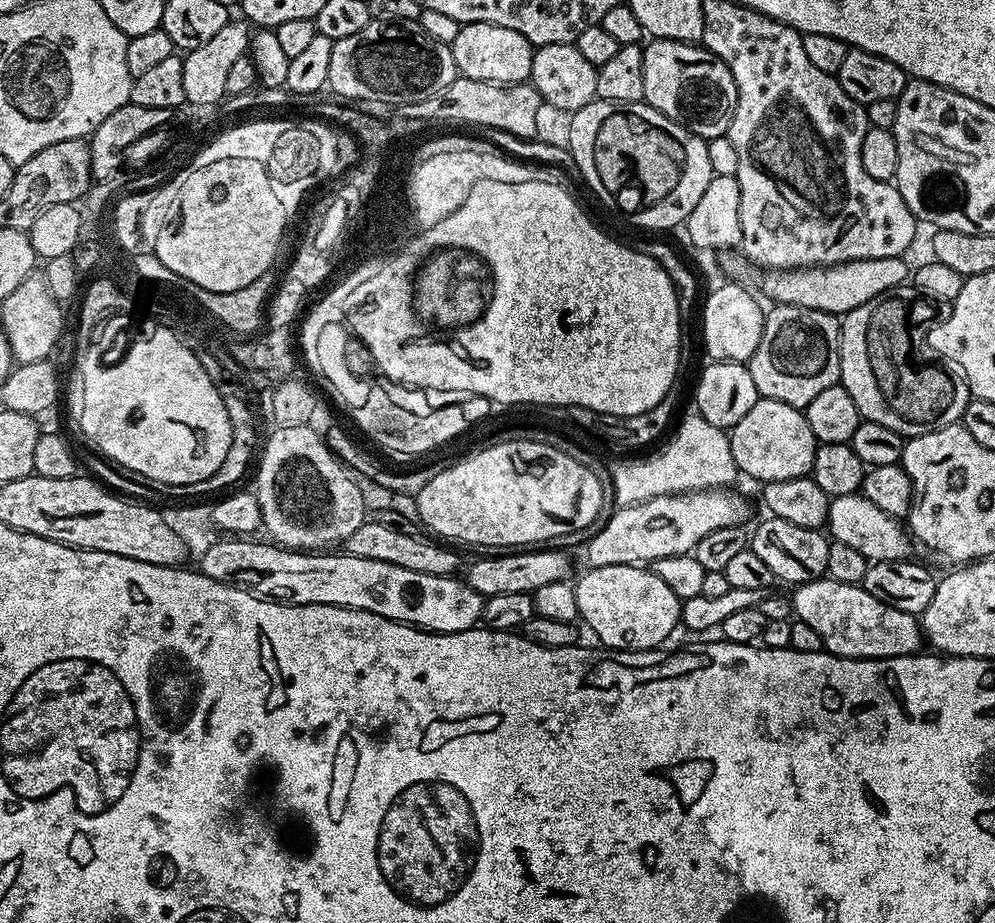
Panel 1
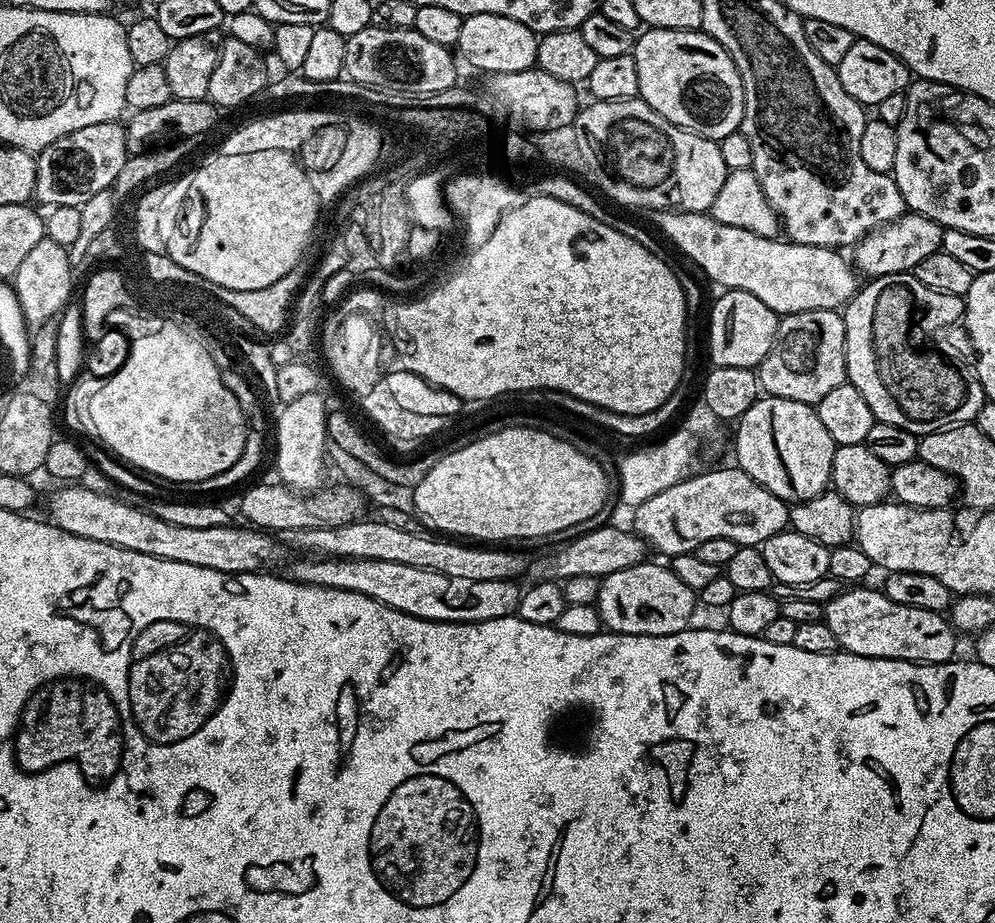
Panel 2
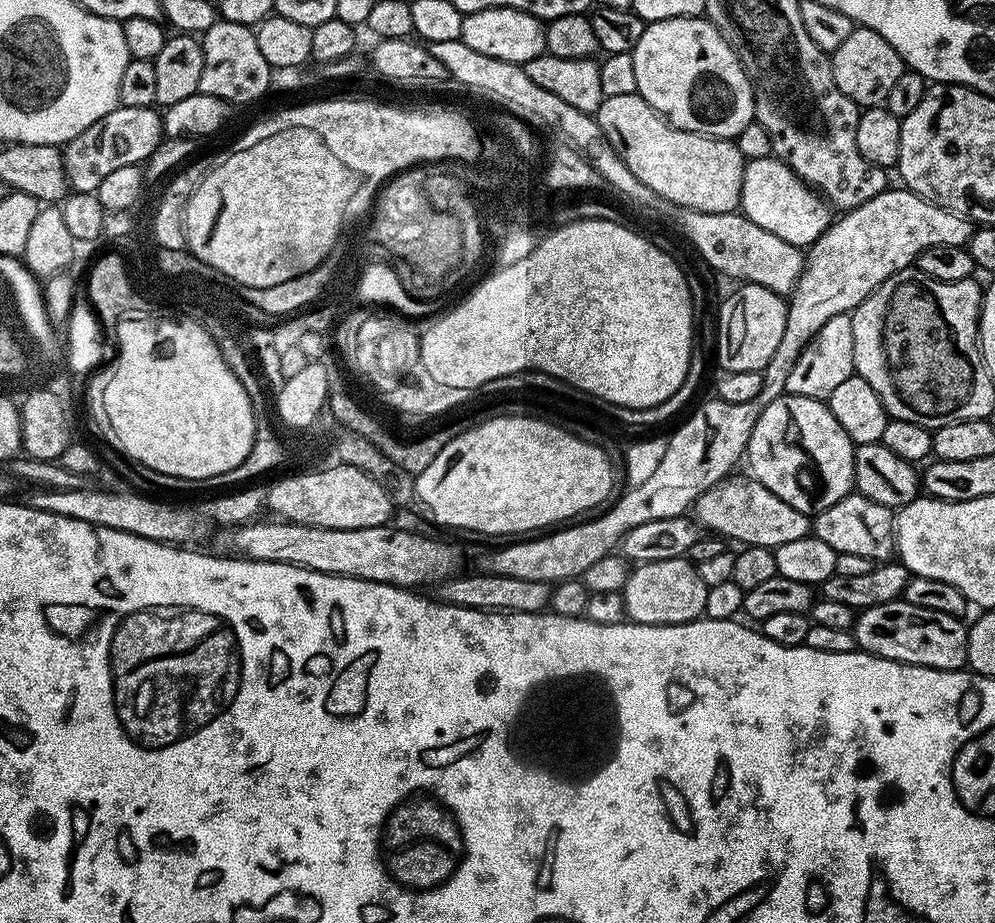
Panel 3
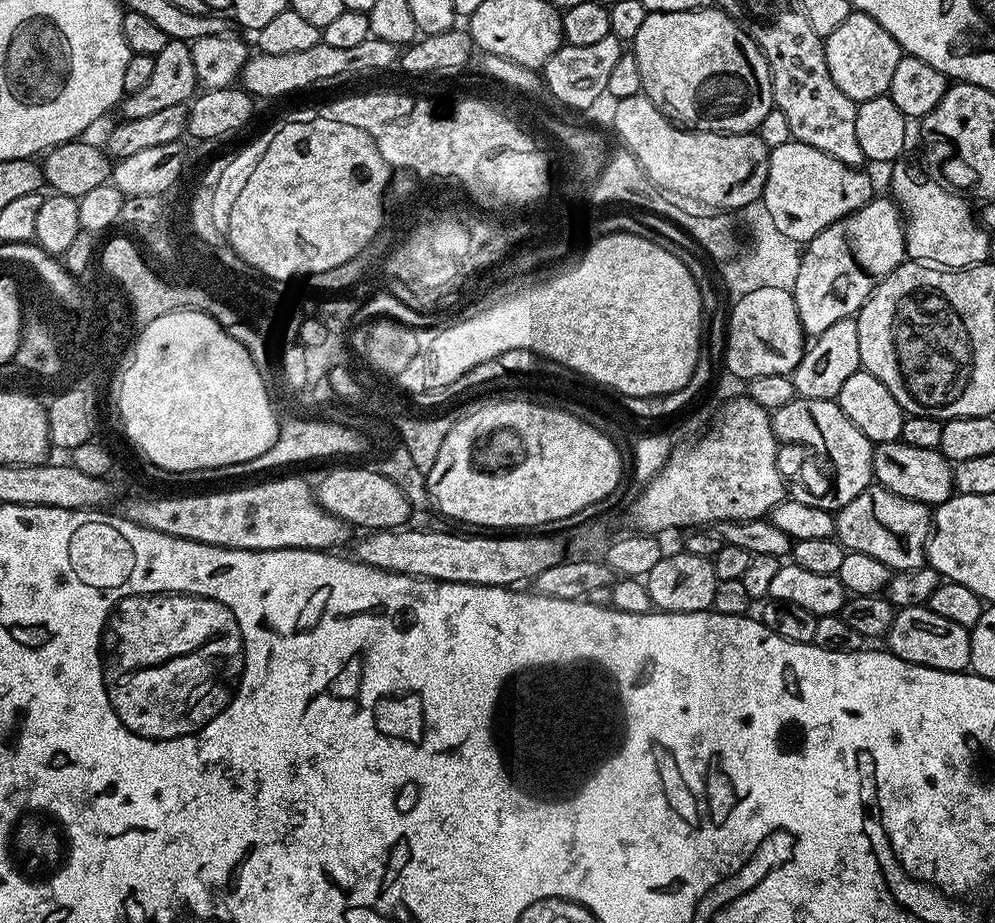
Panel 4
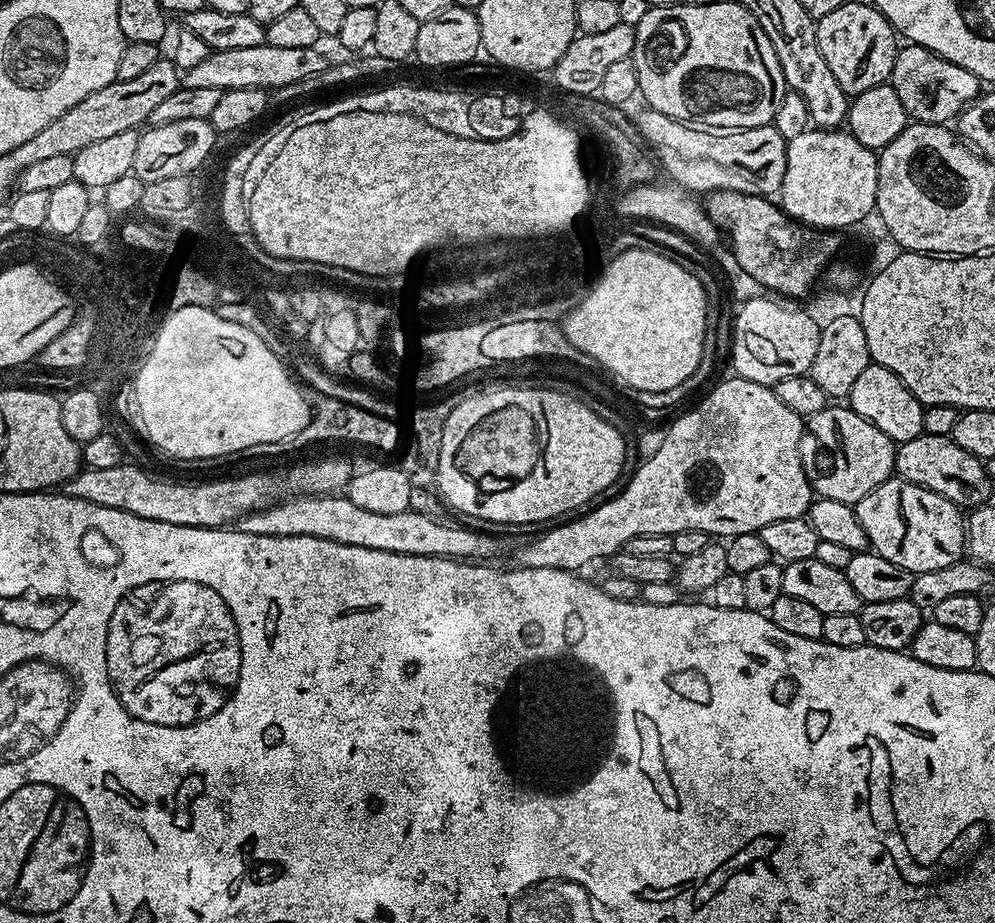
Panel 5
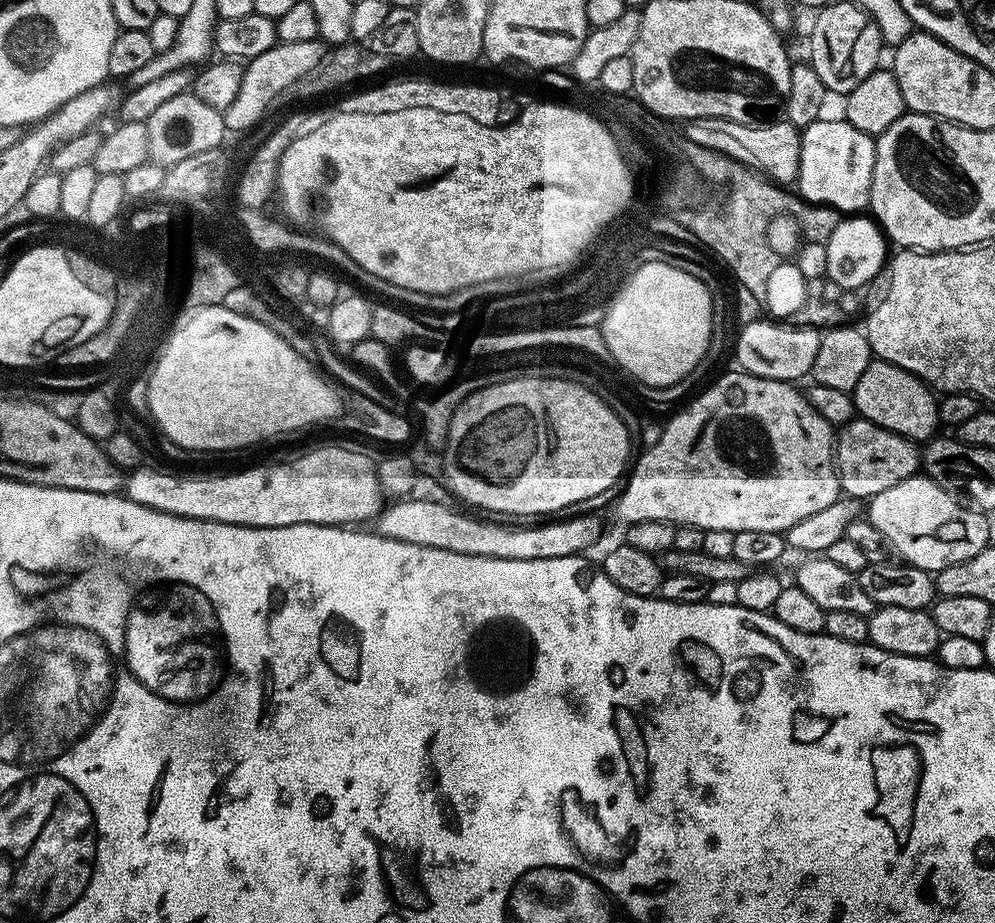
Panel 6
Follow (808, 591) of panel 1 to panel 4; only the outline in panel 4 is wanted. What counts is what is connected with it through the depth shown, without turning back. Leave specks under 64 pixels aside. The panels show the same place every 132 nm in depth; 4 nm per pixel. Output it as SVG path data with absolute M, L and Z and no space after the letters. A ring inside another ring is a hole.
M928 607L899 609L886 637L887 651L911 664L947 672L963 672L972 662L972 638L969 629L934 614Z

